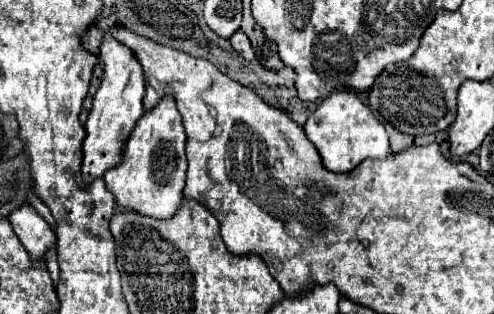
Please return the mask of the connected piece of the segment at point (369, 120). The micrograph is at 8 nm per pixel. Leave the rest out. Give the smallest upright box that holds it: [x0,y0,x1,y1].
[304,92,392,172]

